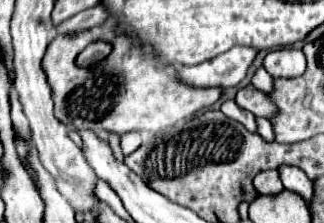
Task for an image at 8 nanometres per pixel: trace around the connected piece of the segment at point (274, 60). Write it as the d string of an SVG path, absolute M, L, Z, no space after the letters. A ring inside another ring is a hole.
M277 48L265 56L263 66L273 78L295 78L305 72L305 54L299 48Z

